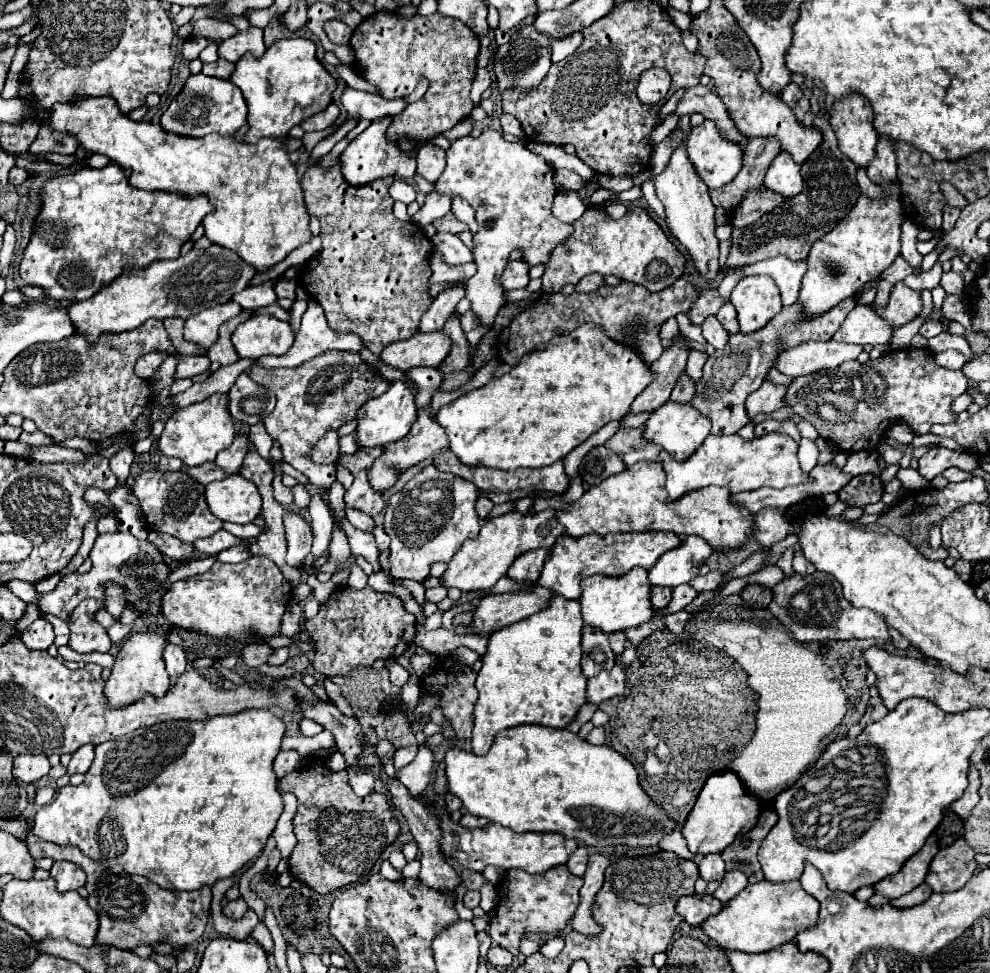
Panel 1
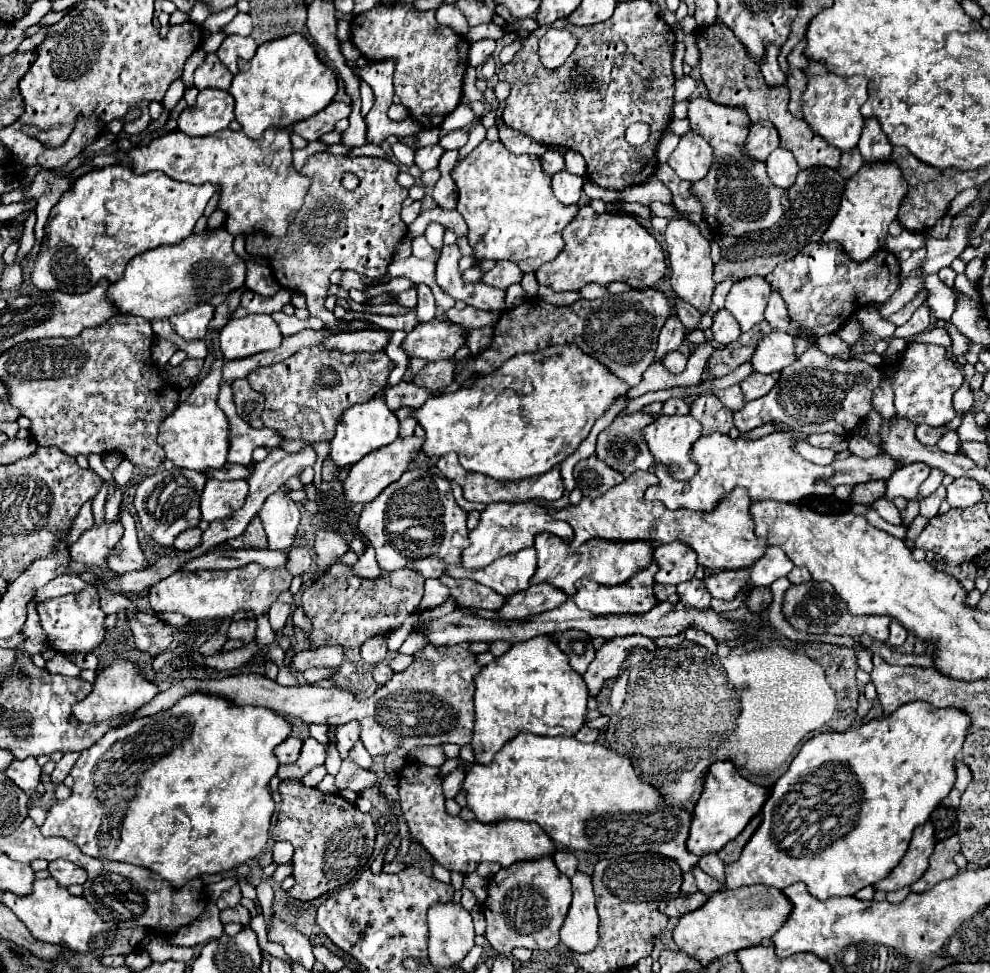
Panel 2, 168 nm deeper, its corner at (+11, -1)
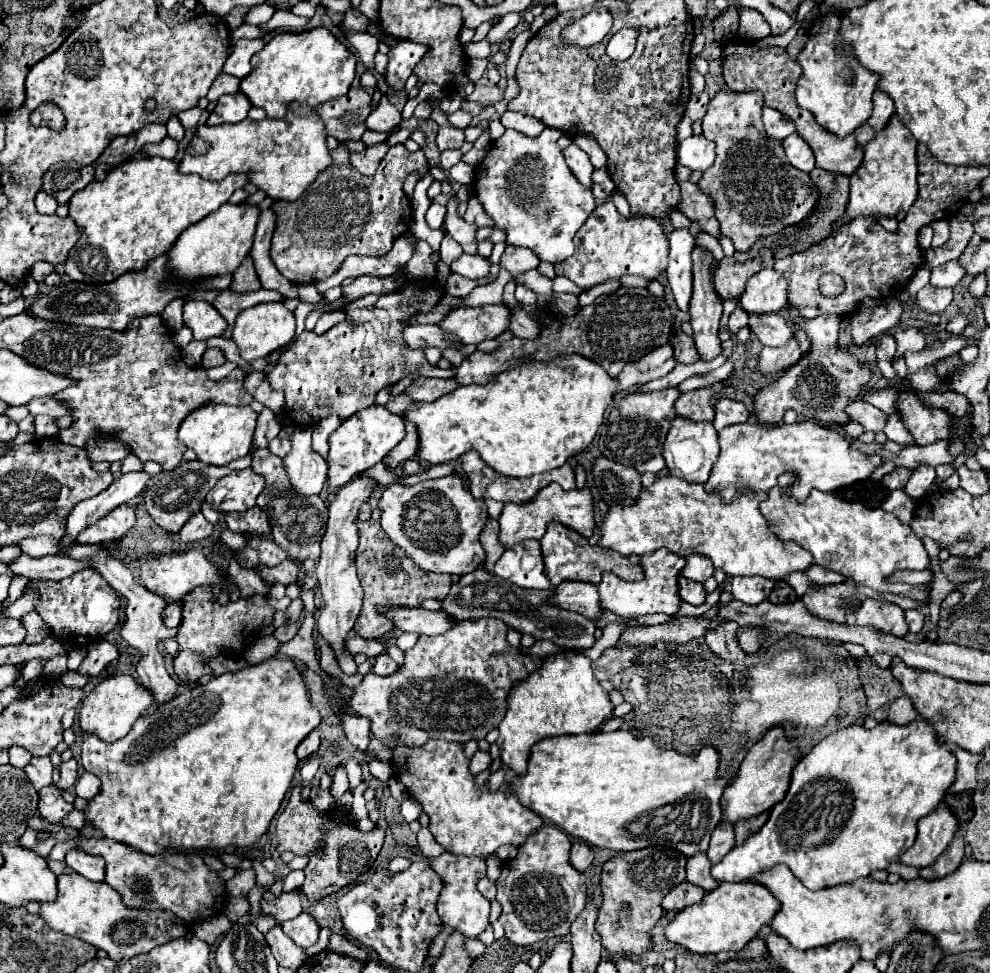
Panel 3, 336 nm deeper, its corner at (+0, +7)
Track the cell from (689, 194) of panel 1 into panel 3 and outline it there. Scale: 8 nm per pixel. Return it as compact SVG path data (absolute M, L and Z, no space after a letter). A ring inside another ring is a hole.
M696 247L692 251L692 261L694 261L694 291L692 291L692 299L690 299L690 325L692 325L692 335L694 335L694 343L696 349L700 353L702 361L712 361L716 355L722 353L722 345L718 339L718 329L720 329L720 317L722 317L722 301L716 297L716 291L712 289L712 263L714 257L710 251Z

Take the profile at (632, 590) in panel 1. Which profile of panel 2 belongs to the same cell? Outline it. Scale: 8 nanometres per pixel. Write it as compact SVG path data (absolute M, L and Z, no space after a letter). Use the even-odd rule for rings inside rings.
M651 563L645 569L641 569L639 573L635 573L629 581L619 583L619 585L611 585L611 587L599 585L599 583L589 581L589 579L581 579L573 599L575 599L579 609L587 609L593 615L623 615L623 613L637 615L637 613L647 613L657 603L657 599L653 597L653 583L655 583L653 575L655 573L657 573L657 563Z

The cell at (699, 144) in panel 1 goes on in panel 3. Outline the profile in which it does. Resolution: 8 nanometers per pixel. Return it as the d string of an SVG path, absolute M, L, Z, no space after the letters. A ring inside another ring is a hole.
M688 137L678 145L678 163L692 171L706 171L714 163L714 145L706 137Z

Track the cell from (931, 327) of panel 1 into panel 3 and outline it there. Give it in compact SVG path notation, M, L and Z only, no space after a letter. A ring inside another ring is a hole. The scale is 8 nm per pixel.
M926 285L918 291L916 303L920 309L924 309L928 313L942 313L952 303L952 289L950 287L940 289L940 287Z

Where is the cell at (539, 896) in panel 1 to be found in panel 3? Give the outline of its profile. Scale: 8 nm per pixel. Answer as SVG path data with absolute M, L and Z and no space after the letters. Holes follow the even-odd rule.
M542 825L518 847L518 855L504 863L502 875L496 881L496 901L502 905L498 921L514 945L534 945L542 939L566 937L572 921L582 913L586 905L586 877L570 865L570 847L570 837L564 831L554 825Z

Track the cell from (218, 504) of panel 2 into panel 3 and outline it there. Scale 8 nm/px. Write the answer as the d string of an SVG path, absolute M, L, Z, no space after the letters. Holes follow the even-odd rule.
M242 469L222 477L206 495L206 501L220 513L246 511L254 507L256 497L262 493L262 489L264 477L260 477L252 469Z

